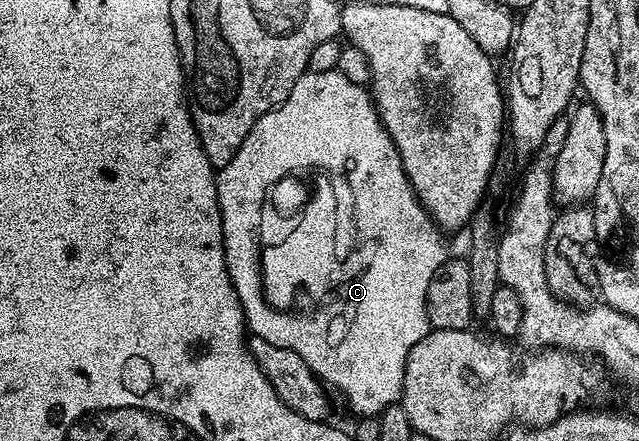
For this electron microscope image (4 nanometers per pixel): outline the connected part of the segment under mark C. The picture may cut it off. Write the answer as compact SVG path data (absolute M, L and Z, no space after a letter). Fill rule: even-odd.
M338 69L328 72L305 72L294 84L290 96L286 96L283 104L263 114L254 124L254 128L250 128L246 140L242 140L242 144L234 152L234 160L230 160L230 164L219 167L216 174L216 199L220 205L222 228L224 229L226 268L240 297L240 306L244 310L244 321L247 329L251 333L253 330L256 333L255 337L269 347L292 349L294 352L298 352L302 356L302 360L306 360L306 364L314 371L317 378L327 383L333 391L336 389L344 397L345 404L356 413L356 416L378 416L388 406L397 405L401 401L404 369L407 366L410 350L430 331L428 317L426 316L426 288L430 288L430 280L434 280L434 272L438 272L438 268L443 264L444 259L449 257L450 250L444 247L443 236L445 237L445 235L442 233L441 227L436 225L435 220L424 211L422 203L416 199L410 180L402 168L398 148L394 148L394 140L390 140L386 128L380 123L380 117L371 93L365 87L348 80L346 76L340 74ZM292 162L301 162L302 165L313 166L316 170L324 169L321 174L313 176L312 187L309 189L310 193L307 197L303 197L303 194L308 190L306 183L296 182L292 186ZM320 194L330 194L330 200L334 202L334 210L332 210L334 212L334 236L332 236L334 246L328 248L328 252L334 250L336 270L334 270L332 278L326 282L326 286L322 290L318 290L318 294L312 294L310 290L306 290L306 286L296 286L294 296L290 296L290 300L288 300L288 296L278 294L280 292L280 286L278 286L278 250L298 230L302 220L308 218L308 208L316 206ZM390 202L396 202L398 206L404 206L406 208L404 216L394 214L394 218L390 218L388 212L386 214L380 212L380 210L374 212L370 208L370 206L386 206L386 204L390 206Z

